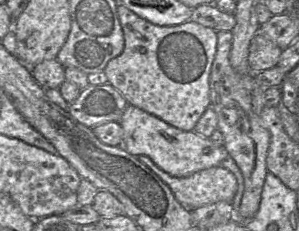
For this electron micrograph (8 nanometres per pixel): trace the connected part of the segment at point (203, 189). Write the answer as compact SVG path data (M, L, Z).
M148 156L136 157L169 186L179 203L191 210L220 201L232 202L237 192L235 175L222 165L185 177L175 177L161 169Z

